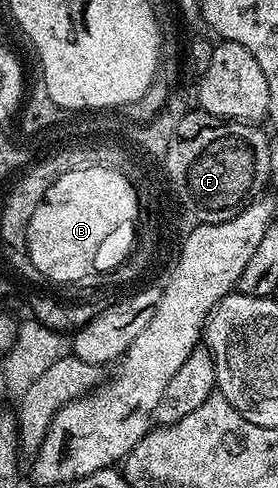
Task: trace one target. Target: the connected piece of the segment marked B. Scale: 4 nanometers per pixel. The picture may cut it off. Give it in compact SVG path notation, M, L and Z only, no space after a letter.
M106 167L82 168L62 175L46 191L42 203L34 211L28 228L29 262L44 277L52 281L84 281L94 278L94 269L116 264L131 242L130 223L134 213L132 192L124 186L116 173L106 172Z

